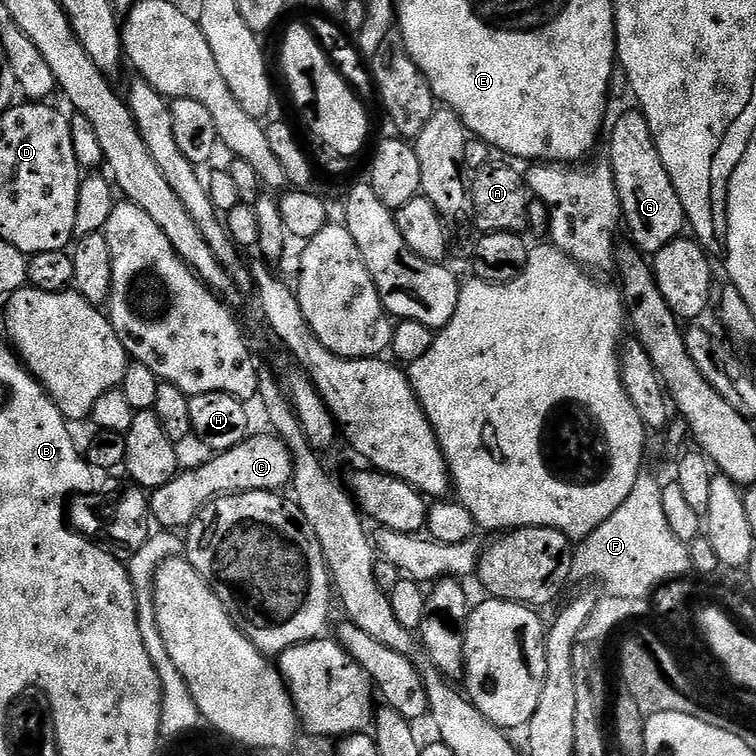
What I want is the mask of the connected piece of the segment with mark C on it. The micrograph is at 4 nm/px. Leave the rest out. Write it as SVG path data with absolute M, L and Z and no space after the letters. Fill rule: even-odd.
M271 434L249 435L238 446L225 452L217 452L205 464L197 468L185 467L176 473L166 486L151 489L150 516L161 529L184 530L196 519L205 504L218 496L236 496L240 492L280 492L292 482L290 450L280 439Z

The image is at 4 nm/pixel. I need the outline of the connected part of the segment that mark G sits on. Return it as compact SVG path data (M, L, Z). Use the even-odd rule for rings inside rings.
M624 112L617 118L616 125L612 128L612 137L608 140L606 159L612 166L622 220L626 232L632 235L629 236L631 243L645 254L660 252L662 246L683 233L680 231L686 228L686 217L678 198L678 190L674 190L674 182L670 182L670 174L666 174L662 154L658 154L650 122L643 112Z

